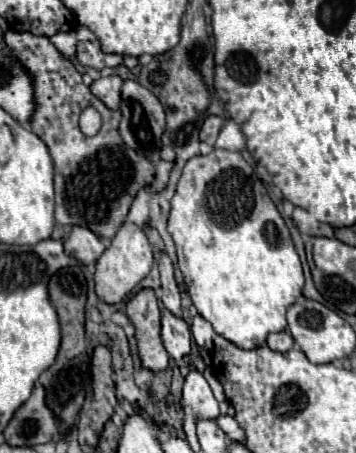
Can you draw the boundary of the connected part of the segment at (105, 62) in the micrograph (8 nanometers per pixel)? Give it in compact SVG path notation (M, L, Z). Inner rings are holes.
M98 40L92 42L80 42L76 58L82 66L94 68L94 70L104 70L104 68L116 68L122 64L122 56L118 54L106 54L100 48Z

